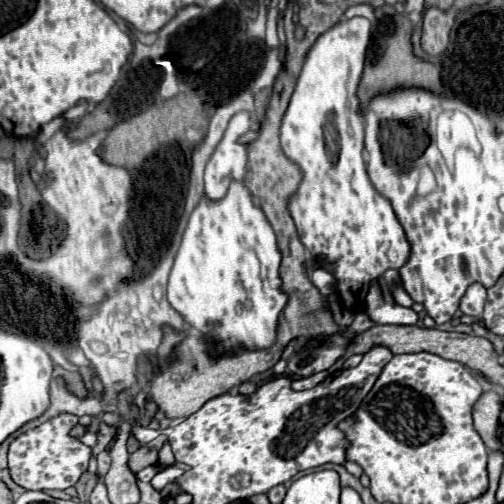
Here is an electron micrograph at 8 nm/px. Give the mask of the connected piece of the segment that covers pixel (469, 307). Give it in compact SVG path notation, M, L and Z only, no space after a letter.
M471 285L467 289L467 293L463 295L461 299L461 313L463 315L481 315L483 313L483 305L485 305L485 299L487 299L487 291L483 285Z

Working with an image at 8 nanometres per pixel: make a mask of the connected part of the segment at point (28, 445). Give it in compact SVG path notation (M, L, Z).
M61 415L45 421L43 425L21 433L9 447L9 473L13 481L25 489L67 489L73 487L87 471L91 459L91 447L83 445L69 435L71 427L77 423L73 415Z

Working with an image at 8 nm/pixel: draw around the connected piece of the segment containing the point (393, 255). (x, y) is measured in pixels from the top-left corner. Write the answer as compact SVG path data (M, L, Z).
M353 17L353 19L345 19L345 21L339 21L337 25L333 25L329 31L325 31L325 35L319 35L317 41L313 43L313 47L309 49L307 53L307 59L305 59L305 65L301 69L301 75L297 79L297 85L295 85L295 91L293 91L293 97L291 97L291 103L287 107L287 113L283 117L283 123L281 123L281 147L285 151L285 155L295 163L299 165L299 169L303 171L303 179L301 179L301 185L297 189L297 193L291 197L291 203L289 203L289 211L291 211L291 217L297 225L297 231L299 231L299 237L301 237L301 243L313 253L313 255L325 255L325 267L335 275L337 279L337 291L339 295L343 297L343 301L349 305L349 307L359 307L363 305L363 281L371 281L379 275L383 275L387 269L399 269L401 265L405 265L405 261L409 259L409 241L405 241L405 233L401 229L401 223L397 221L397 217L393 217L393 209L389 205L389 201L377 193L369 181L369 175L367 175L367 169L365 169L365 161L363 161L363 115L361 115L361 109L359 109L359 101L357 101L357 85L359 85L359 79L361 79L361 73L363 73L363 63L365 63L365 53L367 53L367 45L369 45L369 39L371 39L371 23L365 19L365 17Z

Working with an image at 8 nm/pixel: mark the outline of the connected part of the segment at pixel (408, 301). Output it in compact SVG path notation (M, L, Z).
M397 285L395 289L392 291L392 295L394 298L395 303L404 306L404 307L412 307L413 300L408 295L408 293L401 287L401 285Z

